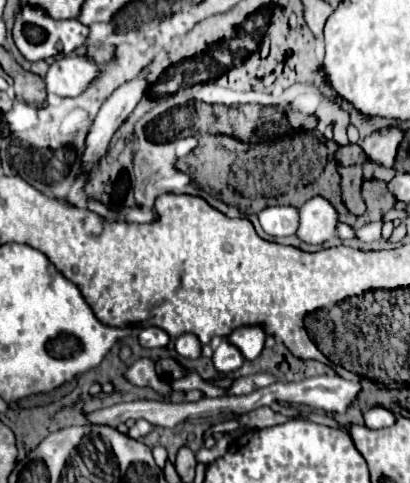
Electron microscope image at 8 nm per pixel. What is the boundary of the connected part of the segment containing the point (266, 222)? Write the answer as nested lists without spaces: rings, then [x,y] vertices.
[[[272,206],[258,214],[260,226],[270,236],[292,236],[298,226],[298,212],[292,206]]]

